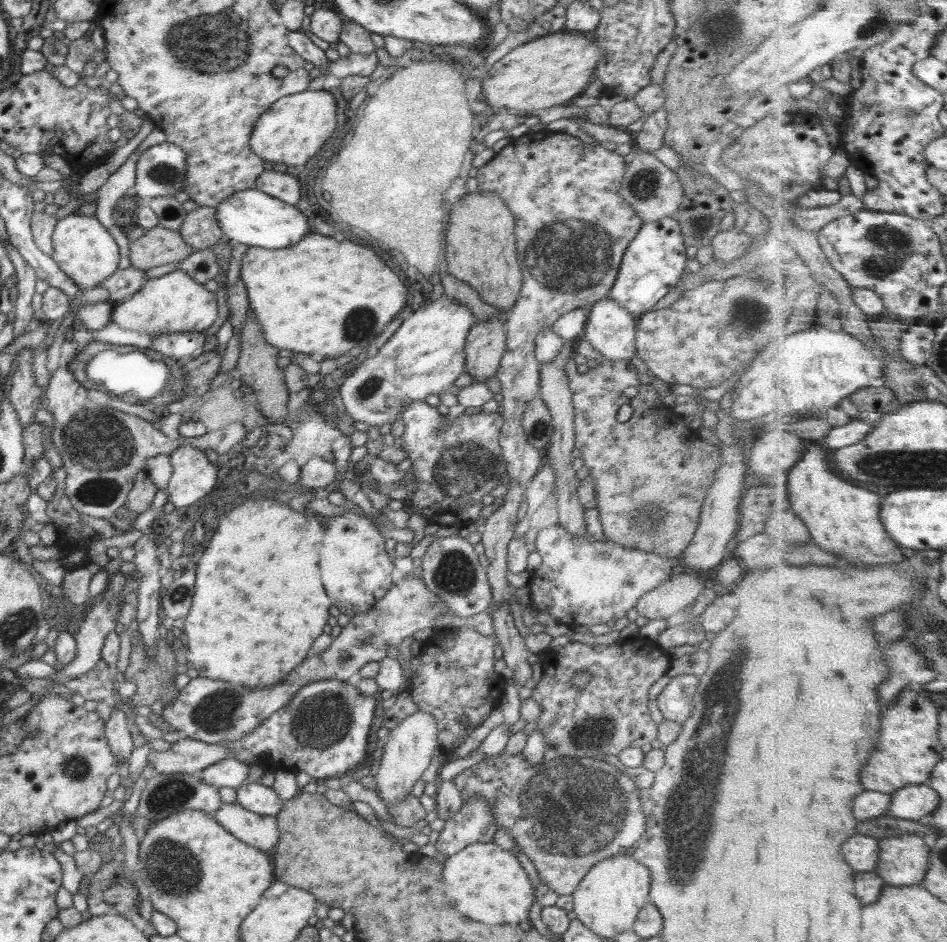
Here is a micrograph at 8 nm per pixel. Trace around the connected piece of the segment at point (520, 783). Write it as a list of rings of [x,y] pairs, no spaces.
[[[502,751],[498,756],[484,757],[453,777],[452,782],[460,791],[463,804],[472,797],[484,799],[497,826],[505,826],[511,832],[515,844],[523,848],[537,868],[539,880],[558,895],[571,895],[597,862],[630,852],[641,843],[647,827],[647,817],[638,799],[638,786],[629,775],[600,758],[558,757],[551,762],[532,765],[522,753],[507,755]]]

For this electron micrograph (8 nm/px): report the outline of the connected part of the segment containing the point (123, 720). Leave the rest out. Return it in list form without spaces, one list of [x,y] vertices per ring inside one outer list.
[[[118,704],[112,711],[105,728],[105,735],[108,739],[109,747],[112,752],[115,752],[115,757],[120,763],[128,761],[130,753],[135,748],[132,745],[130,728],[128,728],[128,723],[131,720],[126,715],[126,709],[126,706]]]

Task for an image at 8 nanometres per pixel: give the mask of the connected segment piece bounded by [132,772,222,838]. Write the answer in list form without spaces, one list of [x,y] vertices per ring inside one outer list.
[[[186,772],[154,773],[152,778],[148,780],[146,788],[142,790],[142,794],[140,794],[138,808],[133,814],[133,828],[140,838],[145,835],[150,825],[161,821],[164,817],[169,817],[175,812],[194,809],[205,812],[209,817],[212,817],[220,808],[221,803],[218,790],[200,781],[197,774],[192,775]]]

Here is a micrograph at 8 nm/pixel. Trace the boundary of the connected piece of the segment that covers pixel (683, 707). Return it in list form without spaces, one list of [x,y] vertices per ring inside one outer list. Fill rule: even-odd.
[[[692,674],[670,678],[657,698],[664,719],[682,724],[690,717],[694,709],[693,697],[699,686],[698,678]]]

